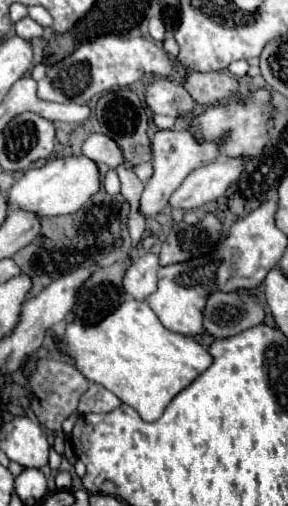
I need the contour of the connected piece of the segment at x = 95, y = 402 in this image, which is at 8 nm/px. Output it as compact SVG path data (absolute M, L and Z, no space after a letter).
M93 383L79 401L79 413L109 413L121 405L119 397L107 391L103 385Z

